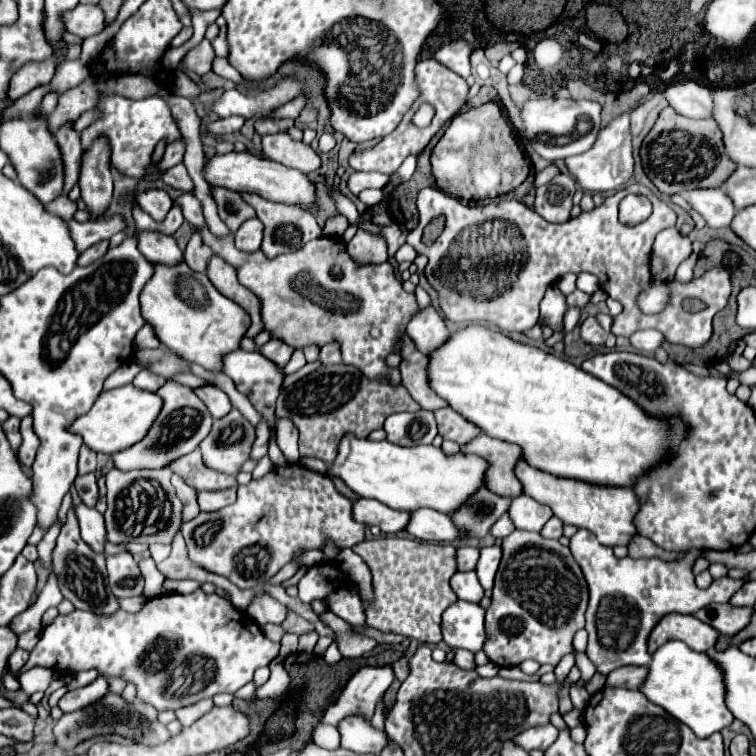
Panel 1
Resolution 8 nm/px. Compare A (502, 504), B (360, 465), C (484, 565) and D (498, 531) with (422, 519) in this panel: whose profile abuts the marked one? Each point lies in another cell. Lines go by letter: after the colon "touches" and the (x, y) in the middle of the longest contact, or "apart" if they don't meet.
A: touches (455, 524)
B: touches (429, 508)
C: apart
D: apart

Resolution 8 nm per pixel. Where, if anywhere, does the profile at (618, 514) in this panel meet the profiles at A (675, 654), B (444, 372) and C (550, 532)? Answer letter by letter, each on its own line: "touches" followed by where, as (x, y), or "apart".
A: apart
B: touches (573, 478)
C: touches (559, 519)

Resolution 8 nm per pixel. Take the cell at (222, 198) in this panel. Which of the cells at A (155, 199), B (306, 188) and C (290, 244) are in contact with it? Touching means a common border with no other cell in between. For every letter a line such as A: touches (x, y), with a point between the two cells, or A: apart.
A: apart
B: touches (227, 188)
C: touches (248, 204)

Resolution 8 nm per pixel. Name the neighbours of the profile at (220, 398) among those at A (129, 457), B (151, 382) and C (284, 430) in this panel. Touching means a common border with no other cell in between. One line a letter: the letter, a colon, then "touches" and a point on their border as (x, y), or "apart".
A: touches (203, 403)
B: apart
C: apart

